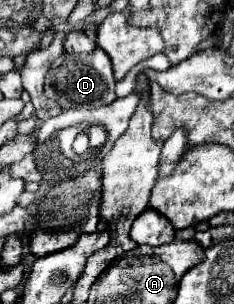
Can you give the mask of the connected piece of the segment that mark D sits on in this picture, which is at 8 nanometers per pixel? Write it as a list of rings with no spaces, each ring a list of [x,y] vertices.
[[[99,47],[83,55],[63,53],[53,61],[45,75],[45,95],[47,99],[53,99],[61,109],[97,109],[113,103],[117,97],[109,55]]]

